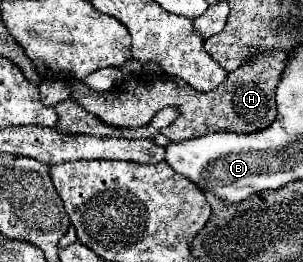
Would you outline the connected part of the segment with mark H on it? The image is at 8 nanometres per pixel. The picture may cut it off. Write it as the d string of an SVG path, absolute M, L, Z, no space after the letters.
M257 52L249 56L249 60L241 68L229 72L225 82L211 92L193 90L181 78L169 74L155 76L153 80L143 80L143 74L137 74L129 76L129 80L117 84L117 88L111 88L107 92L97 92L87 84L75 82L71 84L71 98L79 102L87 112L101 118L105 124L119 128L145 126L151 122L157 110L165 106L175 106L179 110L179 118L171 126L161 130L161 134L167 136L171 142L181 142L187 138L225 130L249 134L267 128L275 120L275 88L285 64L287 52Z

